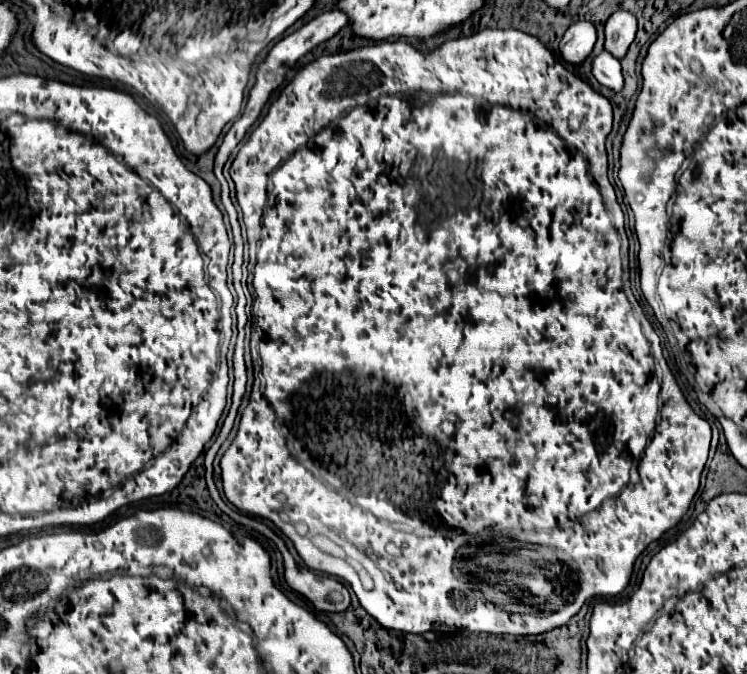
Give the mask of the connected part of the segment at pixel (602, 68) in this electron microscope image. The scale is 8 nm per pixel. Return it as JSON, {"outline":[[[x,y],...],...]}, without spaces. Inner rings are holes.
{"outline":[[[609,51],[599,53],[593,59],[593,77],[611,91],[623,89],[623,75],[621,75],[621,63],[617,57],[613,57]]]}

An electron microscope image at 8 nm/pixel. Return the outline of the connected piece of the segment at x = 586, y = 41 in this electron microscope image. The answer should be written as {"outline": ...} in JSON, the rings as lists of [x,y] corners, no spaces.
{"outline":[[[577,21],[565,31],[559,49],[565,61],[579,65],[591,55],[595,41],[597,41],[595,25],[591,21]]]}

